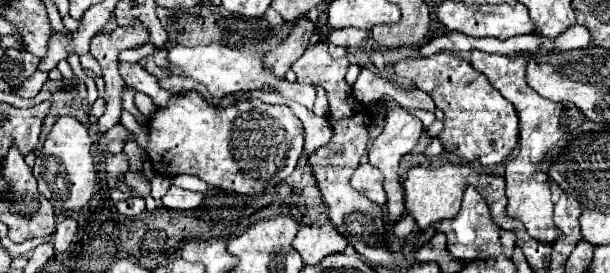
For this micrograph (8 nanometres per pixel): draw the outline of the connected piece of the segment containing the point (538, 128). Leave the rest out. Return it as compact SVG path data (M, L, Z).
M471 51L471 65L483 73L489 83L513 103L519 115L519 147L521 153L511 159L505 167L505 181L507 181L507 215L519 219L527 233L533 239L541 239L547 243L553 243L557 239L557 227L553 223L553 201L549 191L549 181L539 179L537 171L541 171L541 159L549 149L557 145L559 139L573 133L581 123L583 115L575 107L569 107L569 103L553 103L541 95L537 95L527 83L525 83L525 55L517 53L513 57L505 55L491 55L483 51Z

